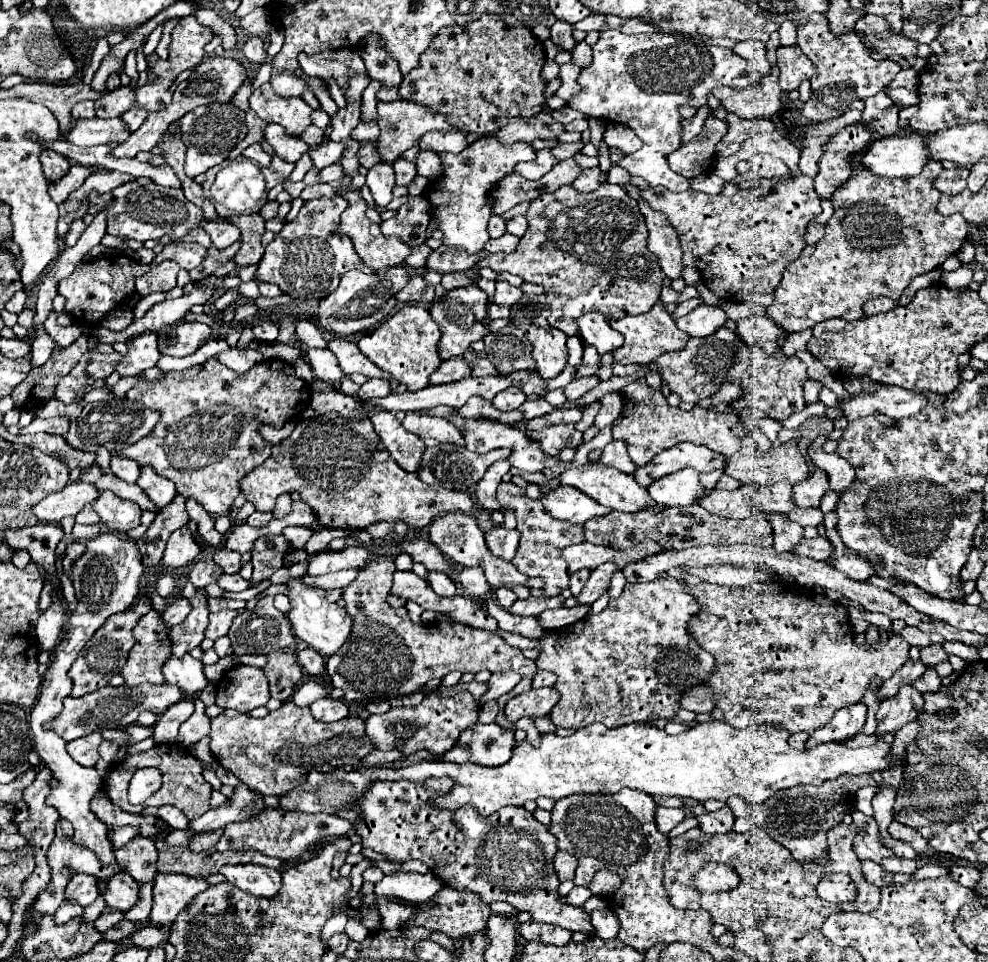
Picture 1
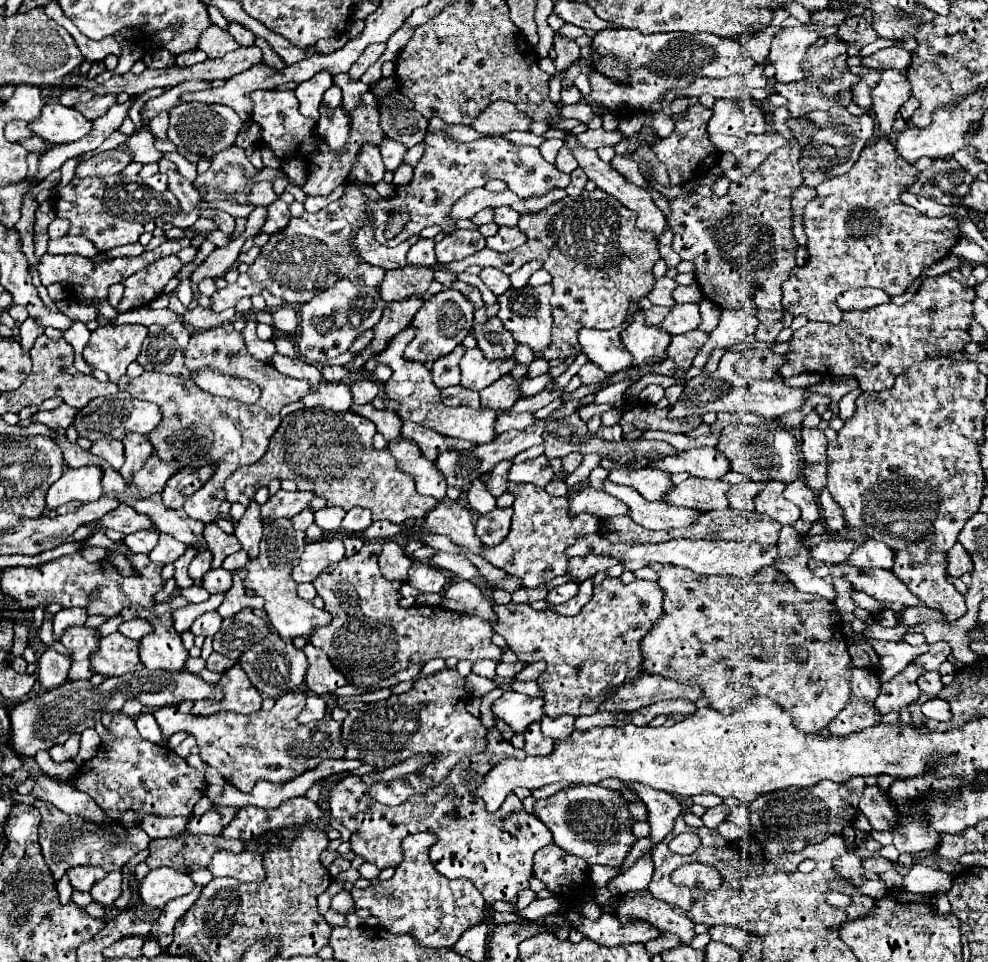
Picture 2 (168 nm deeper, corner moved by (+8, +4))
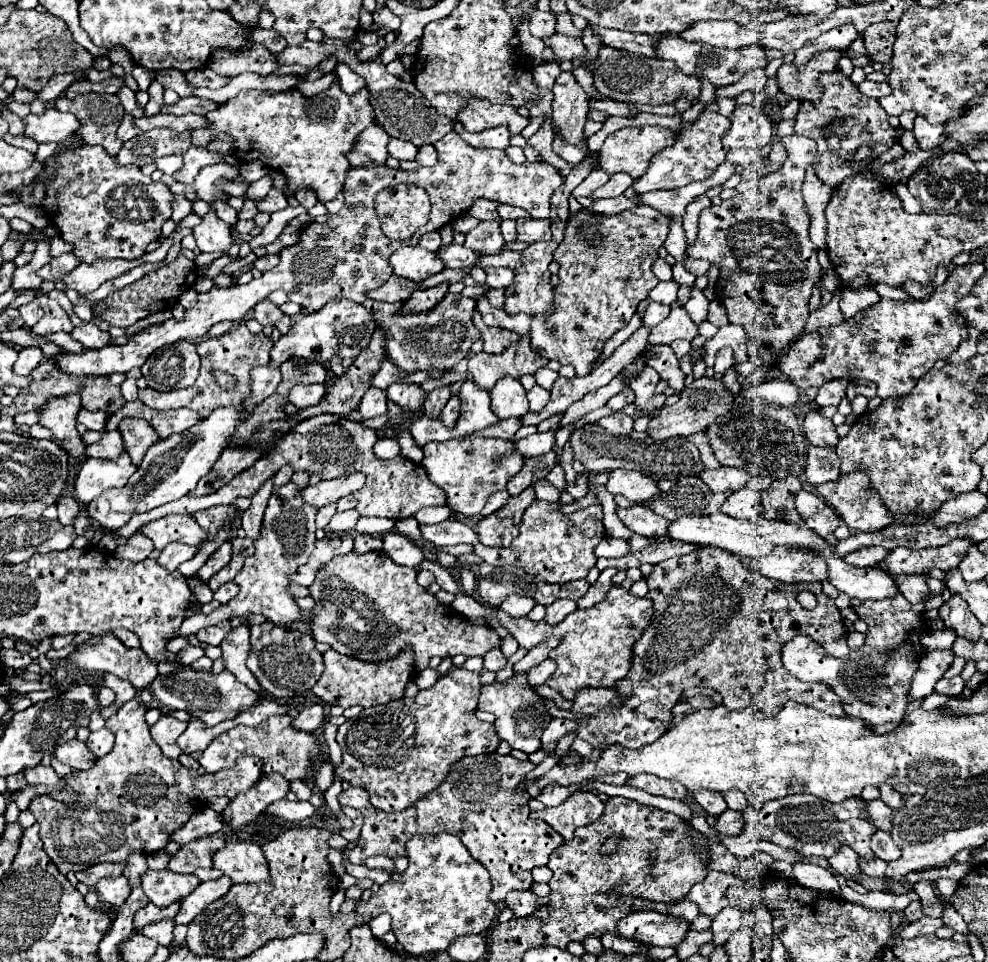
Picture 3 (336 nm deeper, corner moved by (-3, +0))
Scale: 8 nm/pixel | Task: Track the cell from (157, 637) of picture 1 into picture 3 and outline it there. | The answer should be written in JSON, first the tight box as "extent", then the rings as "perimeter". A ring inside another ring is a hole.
{"extent":[68,633,158,691],"perimeter":[[[106,633],[96,645],[82,645],[68,655],[68,661],[80,669],[112,673],[130,681],[138,691],[146,689],[158,675],[156,663],[142,649],[128,649],[112,633]]]}

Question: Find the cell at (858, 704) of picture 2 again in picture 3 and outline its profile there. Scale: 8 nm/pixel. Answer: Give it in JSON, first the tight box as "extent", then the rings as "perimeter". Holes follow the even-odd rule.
{"extent":[782,579,944,733],"perimeter":[[[928,579],[928,595],[916,605],[906,601],[900,591],[894,597],[880,601],[850,599],[850,607],[868,625],[866,641],[860,649],[852,649],[848,657],[840,659],[828,655],[820,643],[812,641],[812,637],[796,635],[784,645],[782,663],[800,681],[828,685],[842,699],[846,715],[854,715],[868,721],[868,725],[876,725],[876,733],[892,731],[904,721],[910,681],[918,669],[918,661],[926,653],[920,643],[920,637],[930,629],[924,605],[930,597],[942,595],[944,589],[944,581]]]}

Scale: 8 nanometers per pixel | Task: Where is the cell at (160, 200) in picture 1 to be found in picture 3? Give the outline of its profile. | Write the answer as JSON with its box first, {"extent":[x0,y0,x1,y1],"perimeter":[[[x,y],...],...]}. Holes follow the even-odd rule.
{"extent":[36,145,172,263],"perimeter":[[[80,145],[60,151],[56,157],[44,163],[44,169],[36,175],[38,183],[44,181],[44,209],[50,221],[60,231],[60,237],[74,247],[74,255],[82,263],[94,263],[98,259],[138,259],[144,255],[146,245],[162,235],[162,225],[170,213],[172,193],[164,183],[154,183],[136,165],[118,165],[116,157],[106,153],[100,145]]]}

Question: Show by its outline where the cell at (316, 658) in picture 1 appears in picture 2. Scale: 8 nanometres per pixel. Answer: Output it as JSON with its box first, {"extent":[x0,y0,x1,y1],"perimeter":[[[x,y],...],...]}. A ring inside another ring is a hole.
{"extent":[303,643,347,693],"perimeter":[[[307,643],[303,647],[303,653],[309,661],[305,681],[313,693],[333,693],[337,687],[347,685],[347,681],[341,677],[341,673],[337,673],[337,669],[333,669],[331,661],[325,657],[325,653],[321,653],[321,649],[315,649],[311,643]]]}

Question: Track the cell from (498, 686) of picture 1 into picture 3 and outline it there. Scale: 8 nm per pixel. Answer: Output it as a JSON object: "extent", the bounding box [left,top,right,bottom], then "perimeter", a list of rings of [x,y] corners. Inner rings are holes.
{"extent":[514,639,560,671],"perimeter":[[[548,639],[548,641],[542,641],[540,645],[536,645],[536,649],[530,649],[530,651],[514,665],[514,671],[528,671],[530,667],[536,667],[538,663],[542,663],[542,661],[548,657],[550,649],[558,645],[558,641],[560,641],[560,639]]]}

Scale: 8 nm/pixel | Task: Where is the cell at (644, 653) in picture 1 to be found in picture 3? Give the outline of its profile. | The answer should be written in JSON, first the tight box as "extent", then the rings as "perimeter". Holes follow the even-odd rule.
{"extent":[420,559,652,699],"perimeter":[[[424,559],[420,563],[420,569],[432,571],[438,585],[444,591],[450,591],[456,595],[452,607],[462,617],[466,617],[466,619],[480,617],[484,621],[488,617],[496,617],[500,621],[500,625],[506,627],[508,633],[514,635],[514,639],[524,649],[532,649],[538,643],[546,641],[548,637],[562,637],[562,643],[550,651],[550,659],[554,659],[558,663],[558,669],[552,673],[552,677],[548,677],[546,685],[560,691],[564,699],[572,699],[584,687],[612,687],[612,685],[616,685],[616,681],[620,681],[620,677],[624,677],[628,673],[630,663],[632,663],[632,645],[640,637],[640,633],[644,631],[644,625],[648,625],[650,615],[652,615],[652,601],[648,601],[648,597],[642,597],[642,599],[632,597],[628,591],[614,585],[606,593],[604,601],[596,603],[592,609],[576,609],[558,625],[548,625],[544,621],[530,621],[526,617],[514,619],[514,617],[508,617],[506,613],[500,613],[500,609],[484,607],[476,599],[466,597],[458,589],[458,585],[454,583],[448,569],[440,567],[436,561]]]}

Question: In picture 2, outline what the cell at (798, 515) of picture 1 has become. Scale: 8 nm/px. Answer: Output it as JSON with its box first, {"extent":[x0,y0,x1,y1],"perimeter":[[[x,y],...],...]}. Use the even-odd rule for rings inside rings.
{"extent":[755,481,801,523],"perimeter":[[[769,481],[765,485],[765,489],[761,491],[761,495],[757,495],[755,509],[759,513],[769,515],[771,519],[775,519],[779,523],[795,523],[801,517],[797,505],[789,503],[783,497],[783,485],[779,481]]]}

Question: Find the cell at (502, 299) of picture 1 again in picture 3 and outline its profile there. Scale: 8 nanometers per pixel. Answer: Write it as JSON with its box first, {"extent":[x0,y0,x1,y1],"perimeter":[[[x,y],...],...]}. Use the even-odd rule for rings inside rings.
{"extent":[484,267,514,287],"perimeter":[[[484,267],[486,285],[490,287],[508,287],[514,281],[514,271],[508,267]]]}

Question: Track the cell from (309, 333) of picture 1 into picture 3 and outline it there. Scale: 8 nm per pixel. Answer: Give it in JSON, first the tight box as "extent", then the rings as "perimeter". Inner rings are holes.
{"extent":[254,299,284,325],"perimeter":[[[262,299],[260,303],[254,305],[254,319],[260,325],[274,325],[284,313],[280,311],[278,305],[274,305],[270,299]]]}

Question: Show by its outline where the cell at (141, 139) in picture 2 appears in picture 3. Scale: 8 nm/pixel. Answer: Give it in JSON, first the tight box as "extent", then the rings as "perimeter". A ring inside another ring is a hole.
{"extent":[156,155,182,175],"perimeter":[[[168,155],[168,157],[162,157],[156,161],[158,169],[166,175],[172,175],[176,173],[180,167],[182,167],[182,155]]]}

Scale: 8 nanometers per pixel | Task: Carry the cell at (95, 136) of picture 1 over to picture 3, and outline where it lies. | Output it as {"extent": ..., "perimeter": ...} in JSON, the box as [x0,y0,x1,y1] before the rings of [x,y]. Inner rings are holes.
{"extent":[22,109,80,143],"perimeter":[[[46,109],[42,115],[30,113],[22,121],[24,121],[24,135],[38,143],[48,141],[62,143],[70,139],[80,127],[80,123],[76,121],[76,117],[72,117],[72,113],[60,113],[56,109]]]}

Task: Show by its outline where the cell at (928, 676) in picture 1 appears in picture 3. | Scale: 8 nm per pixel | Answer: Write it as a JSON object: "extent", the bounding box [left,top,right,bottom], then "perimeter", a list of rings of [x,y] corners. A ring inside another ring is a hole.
{"extent":[936,675,966,695],"perimeter":[[[956,675],[952,679],[940,679],[936,683],[936,693],[942,693],[942,695],[960,695],[964,691],[964,687],[966,687],[966,681],[960,675]]]}

